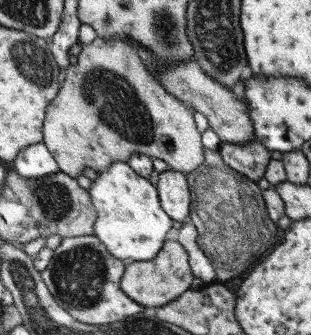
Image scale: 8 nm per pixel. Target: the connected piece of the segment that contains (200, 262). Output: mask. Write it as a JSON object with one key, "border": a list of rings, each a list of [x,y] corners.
{"border":[[[183,222],[183,226],[173,234],[173,240],[179,242],[187,254],[189,254],[189,266],[195,278],[199,278],[203,284],[215,282],[215,268],[213,262],[205,256],[205,252],[197,244],[197,228],[193,228],[193,222]]]}

